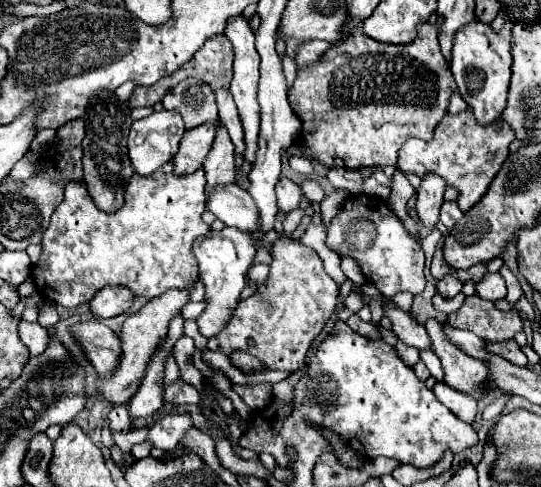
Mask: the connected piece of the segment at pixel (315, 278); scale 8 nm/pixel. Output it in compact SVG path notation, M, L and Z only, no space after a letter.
M280 237L272 245L272 263L268 281L258 287L258 293L242 299L238 311L226 331L208 341L210 351L230 355L244 351L258 357L266 369L274 371L296 371L312 339L322 331L326 321L332 317L338 299L338 285L324 271L318 253L292 237Z

